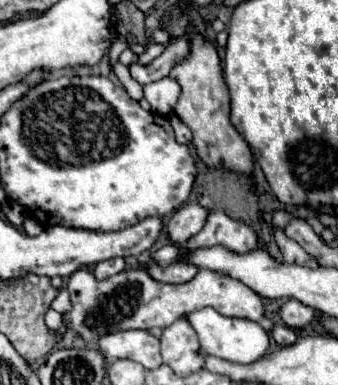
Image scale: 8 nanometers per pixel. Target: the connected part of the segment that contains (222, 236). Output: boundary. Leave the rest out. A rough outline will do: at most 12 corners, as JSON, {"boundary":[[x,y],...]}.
{"boundary":[[225,212],[209,214],[187,248],[257,248],[257,234]]}

